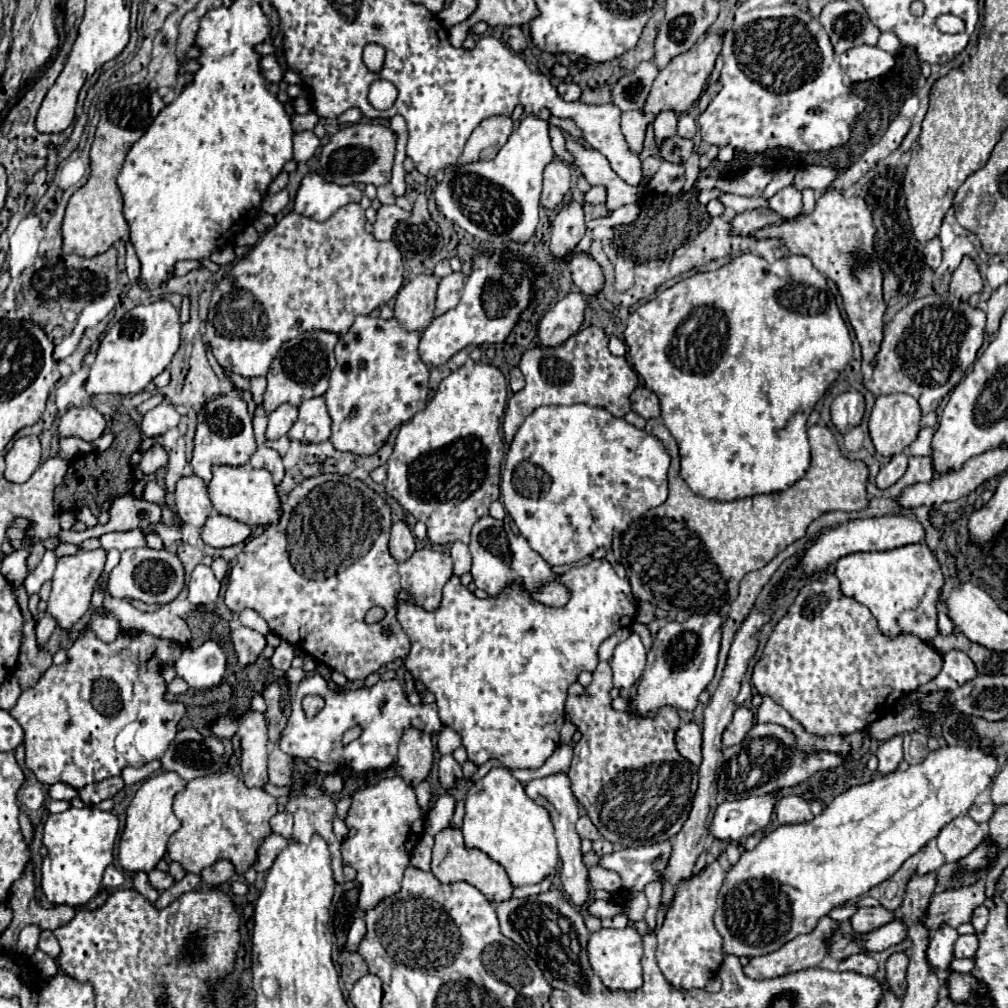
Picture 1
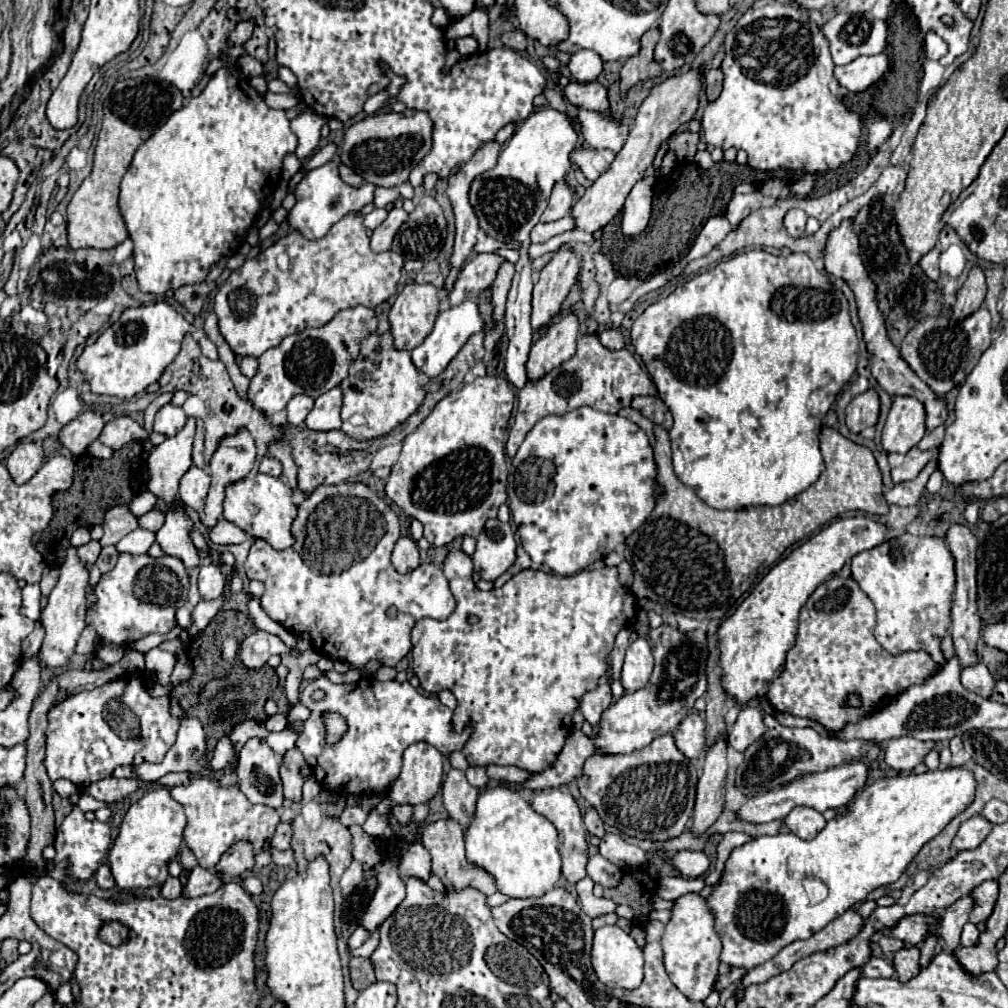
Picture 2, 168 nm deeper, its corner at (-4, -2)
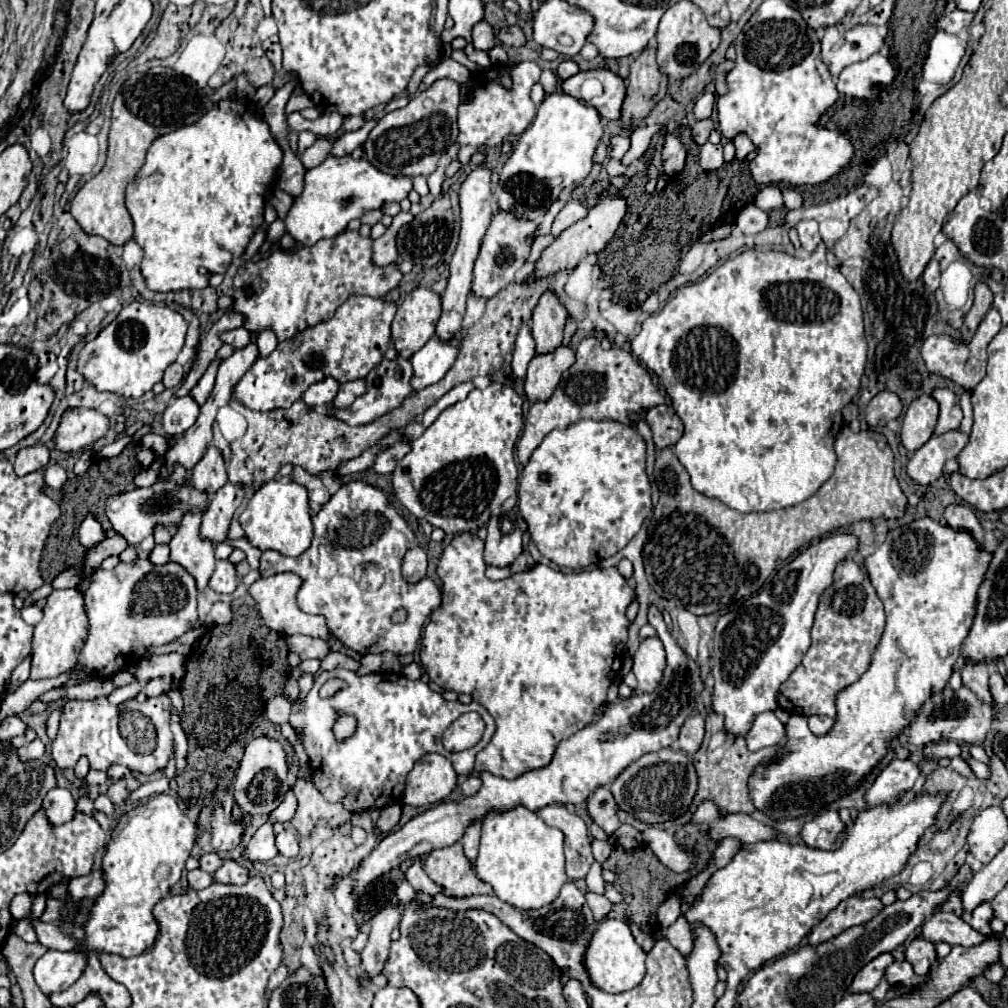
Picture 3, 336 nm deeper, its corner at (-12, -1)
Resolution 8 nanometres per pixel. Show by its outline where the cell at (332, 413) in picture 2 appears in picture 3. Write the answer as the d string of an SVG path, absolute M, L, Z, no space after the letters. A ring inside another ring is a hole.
M354 379L354 381L346 381L340 385L340 393L336 395L336 399L332 401L332 407L338 409L346 409L348 405L352 405L352 401L360 395L366 393L366 381L364 379Z

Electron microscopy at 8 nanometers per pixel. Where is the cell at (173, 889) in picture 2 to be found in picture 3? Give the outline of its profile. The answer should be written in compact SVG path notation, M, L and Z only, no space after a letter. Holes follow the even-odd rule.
M194 869L188 873L188 883L192 889L206 889L208 885L214 883L214 877L212 877L212 873L206 873L202 869Z

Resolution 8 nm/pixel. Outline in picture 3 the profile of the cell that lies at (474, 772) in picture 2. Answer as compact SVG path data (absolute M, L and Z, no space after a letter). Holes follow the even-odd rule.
M656 605L648 607L648 623L658 631L658 637L662 639L666 647L666 657L668 657L664 679L654 693L650 695L634 693L628 699L614 701L602 719L580 729L570 739L560 741L552 761L546 767L526 771L518 775L516 779L504 779L488 771L482 771L480 773L482 787L478 789L476 795L464 797L458 801L442 801L426 809L424 813L412 817L410 821L406 821L400 829L388 833L376 845L376 849L356 869L348 873L352 881L352 891L360 895L370 881L380 877L382 873L388 873L394 867L400 867L400 863L408 859L416 859L434 849L442 849L442 847L458 843L464 831L474 821L484 821L484 817L490 811L504 813L504 811L516 809L518 805L524 805L530 811L538 811L554 803L578 805L586 801L588 795L600 785L612 783L630 763L638 761L644 753L670 747L678 739L678 731L682 723L686 721L686 717L692 715L696 709L696 699L702 691L702 679L700 679L698 665L676 645L676 641L668 633L666 623L660 611L656 609Z

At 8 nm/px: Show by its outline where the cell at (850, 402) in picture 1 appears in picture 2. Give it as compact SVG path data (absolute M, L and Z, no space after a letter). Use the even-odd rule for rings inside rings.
M868 390L864 394L858 394L852 398L852 402L846 408L846 426L850 432L858 434L868 426L874 426L878 422L880 412L880 400L874 390Z

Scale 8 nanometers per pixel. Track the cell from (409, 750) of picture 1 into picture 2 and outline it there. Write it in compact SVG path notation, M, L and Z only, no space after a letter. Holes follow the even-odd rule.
M416 742L404 752L404 766L390 788L390 800L422 804L440 788L444 756L428 742Z

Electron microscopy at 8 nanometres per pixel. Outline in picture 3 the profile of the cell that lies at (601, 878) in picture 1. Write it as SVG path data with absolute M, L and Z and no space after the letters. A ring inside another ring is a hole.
M592 839L592 853L594 853L594 859L596 861L606 861L608 855L612 851L612 845L608 841L600 841L600 839Z

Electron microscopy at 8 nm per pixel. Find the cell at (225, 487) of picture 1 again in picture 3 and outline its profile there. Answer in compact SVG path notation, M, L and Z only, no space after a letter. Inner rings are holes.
M268 481L250 497L246 509L240 513L240 523L246 531L246 539L260 551L272 549L282 555L298 557L310 547L312 541L312 519L308 507L308 493L302 485L288 481Z

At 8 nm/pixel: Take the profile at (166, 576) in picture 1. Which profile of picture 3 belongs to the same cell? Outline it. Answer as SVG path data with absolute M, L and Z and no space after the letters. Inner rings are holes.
M136 559L134 563L118 563L112 571L94 571L92 583L84 595L88 637L80 649L72 679L112 677L144 659L150 647L178 639L192 629L198 619L196 597L196 581L176 563L156 567L148 559Z

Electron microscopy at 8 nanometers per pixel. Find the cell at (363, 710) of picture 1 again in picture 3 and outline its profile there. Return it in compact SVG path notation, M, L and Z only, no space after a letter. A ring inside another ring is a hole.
M348 669L322 671L314 679L312 691L304 701L292 705L288 723L302 735L302 745L310 757L312 783L324 795L328 803L342 803L350 813L362 813L370 809L382 809L392 803L402 803L406 775L414 763L426 753L444 755L458 775L470 775L474 771L474 757L488 745L494 735L492 715L476 701L464 705L460 701L446 701L440 693L432 691L424 681L410 681L400 673L370 673L356 675ZM332 677L344 679L348 685L336 691L328 699L320 699L318 689ZM478 711L486 723L482 741L462 753L450 753L442 747L442 733L462 713ZM338 713L350 713L356 719L356 731L346 741L334 737L334 723Z

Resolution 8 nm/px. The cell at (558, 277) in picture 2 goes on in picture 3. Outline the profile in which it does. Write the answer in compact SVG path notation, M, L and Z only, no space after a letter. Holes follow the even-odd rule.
M544 293L532 315L532 337L536 353L554 353L562 345L562 331L566 325L566 309L554 293Z

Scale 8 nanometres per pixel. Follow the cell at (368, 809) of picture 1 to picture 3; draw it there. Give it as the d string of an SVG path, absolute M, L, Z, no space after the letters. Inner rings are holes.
M390 905L386 909L382 909L376 917L372 917L370 921L370 939L364 947L364 951L360 953L362 963L360 963L360 975L358 975L358 983L370 983L370 979L378 973L382 973L384 963L388 959L388 951L390 951L390 933L392 929L398 925L402 915L402 909L398 905Z

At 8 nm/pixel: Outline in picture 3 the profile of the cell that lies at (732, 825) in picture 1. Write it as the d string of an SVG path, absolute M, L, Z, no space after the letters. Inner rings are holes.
M894 759L874 781L870 791L866 793L866 803L870 807L874 805L890 805L894 803L902 793L910 791L916 783L916 779L922 775L920 767L912 763L910 759Z

